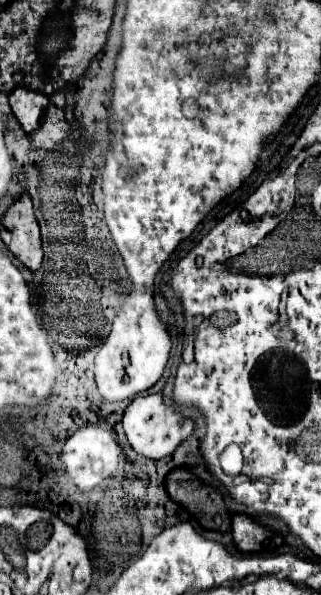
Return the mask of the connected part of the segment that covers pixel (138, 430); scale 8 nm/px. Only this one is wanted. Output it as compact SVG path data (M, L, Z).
M162 394L136 396L130 402L130 406L126 408L126 412L124 412L122 426L124 426L124 434L126 434L128 442L130 442L130 446L138 454L142 454L142 456L146 456L150 460L160 460L160 458L172 454L176 450L176 446L194 432L194 422L182 418L170 406L166 406L162 402Z

